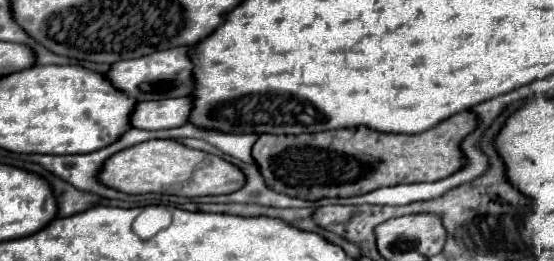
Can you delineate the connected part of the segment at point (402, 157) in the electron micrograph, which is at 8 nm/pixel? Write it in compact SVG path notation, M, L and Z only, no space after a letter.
M463 111L419 135L381 133L369 127L331 129L303 135L261 135L253 147L253 159L267 187L277 193L315 201L323 197L353 197L379 187L445 179L467 163L461 141L473 133L479 117Z

